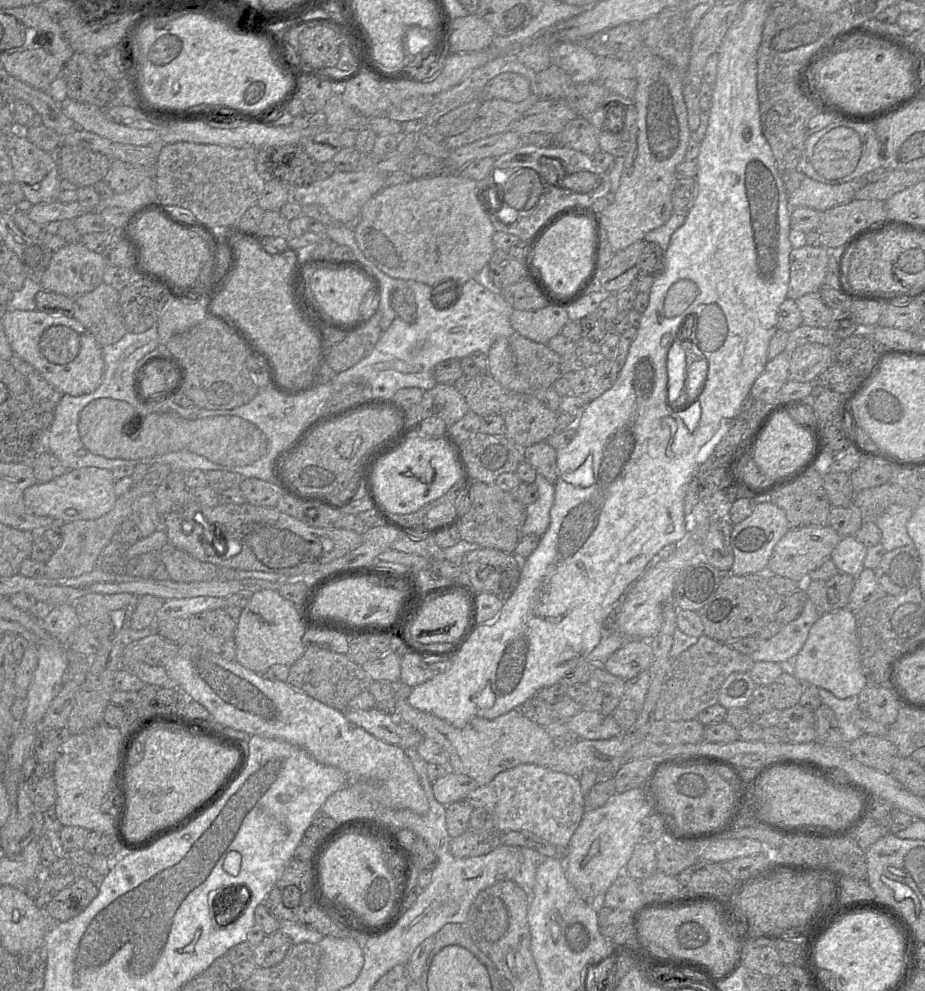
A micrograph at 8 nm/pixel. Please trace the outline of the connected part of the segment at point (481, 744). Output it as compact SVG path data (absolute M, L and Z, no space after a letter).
M400 681L395 684L396 717L424 737L440 744L449 756L449 770L465 774L482 786L498 773L520 764L548 766L554 742L544 727L524 716L519 709L512 709L494 719L474 717L464 727L458 728L433 714L412 707L408 703L412 688Z

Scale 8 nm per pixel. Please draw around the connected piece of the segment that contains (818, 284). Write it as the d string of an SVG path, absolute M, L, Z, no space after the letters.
M822 245L793 248L789 255L790 277L787 298L796 300L818 292L824 285L831 251Z

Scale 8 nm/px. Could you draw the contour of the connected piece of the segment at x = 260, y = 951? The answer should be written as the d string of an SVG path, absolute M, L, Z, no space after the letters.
M281 931L266 935L260 944L253 947L252 960L257 967L275 966L284 959L293 945L290 937Z

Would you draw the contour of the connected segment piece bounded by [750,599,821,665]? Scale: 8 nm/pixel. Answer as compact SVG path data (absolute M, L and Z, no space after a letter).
M808 599L801 614L794 621L783 625L772 638L760 641L751 658L754 662L770 661L789 665L804 646L811 627L820 615Z

